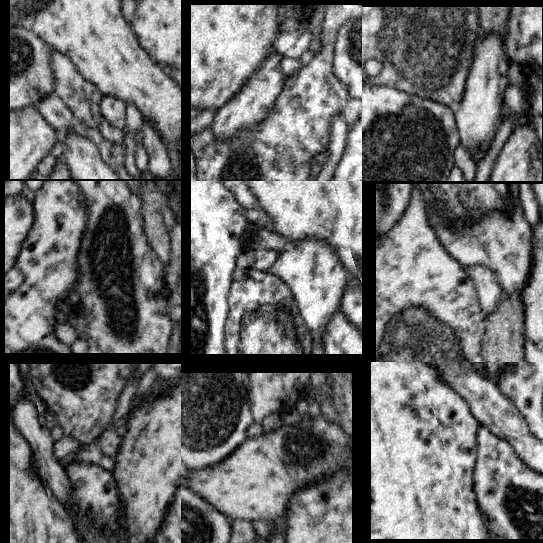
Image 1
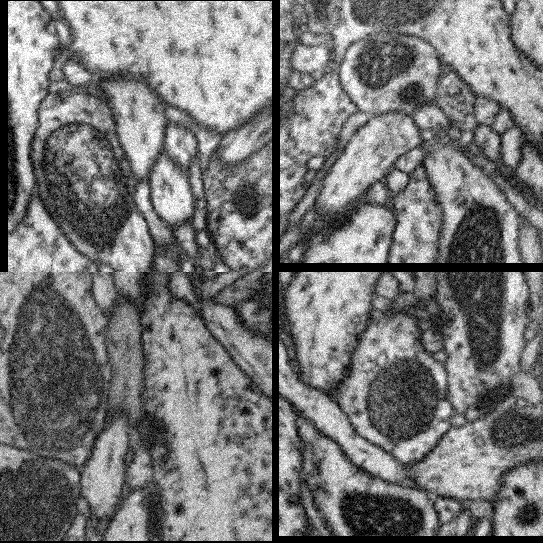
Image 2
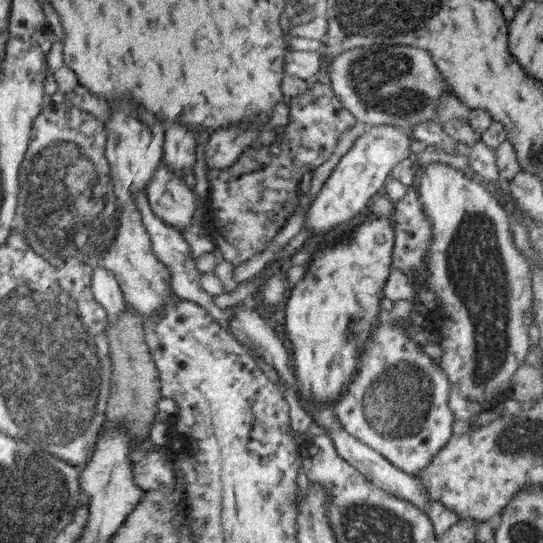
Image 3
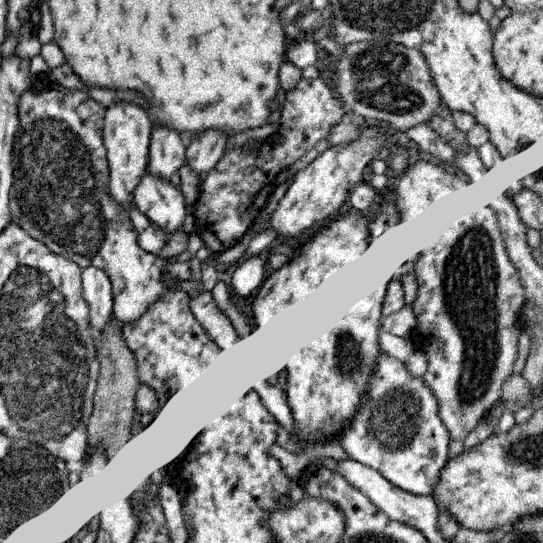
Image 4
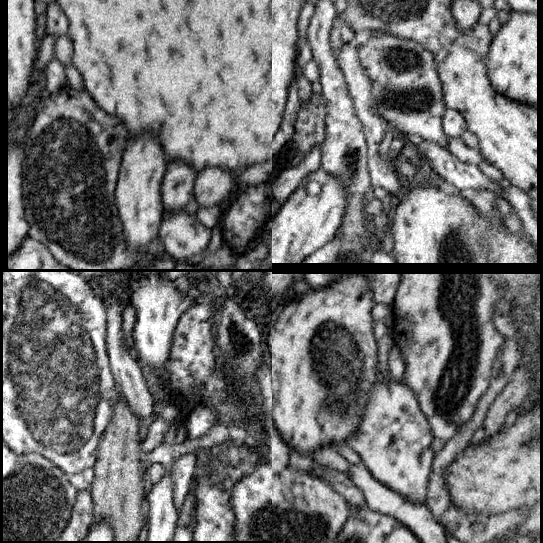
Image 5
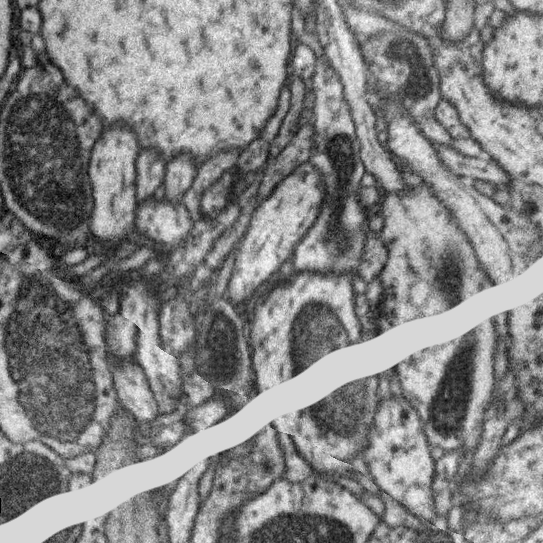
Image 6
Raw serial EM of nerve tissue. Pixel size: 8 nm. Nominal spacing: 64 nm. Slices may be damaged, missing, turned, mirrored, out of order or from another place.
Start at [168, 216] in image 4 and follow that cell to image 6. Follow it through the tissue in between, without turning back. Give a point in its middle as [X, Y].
[168, 225]

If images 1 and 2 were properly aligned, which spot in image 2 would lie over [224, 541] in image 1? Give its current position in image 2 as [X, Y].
[430, 525]

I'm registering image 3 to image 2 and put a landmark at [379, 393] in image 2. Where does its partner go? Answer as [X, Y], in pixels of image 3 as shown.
[376, 392]

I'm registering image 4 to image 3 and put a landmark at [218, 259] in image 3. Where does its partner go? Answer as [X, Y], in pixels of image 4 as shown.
[202, 247]

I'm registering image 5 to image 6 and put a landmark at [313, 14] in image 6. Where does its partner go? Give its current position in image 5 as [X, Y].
[323, 27]

